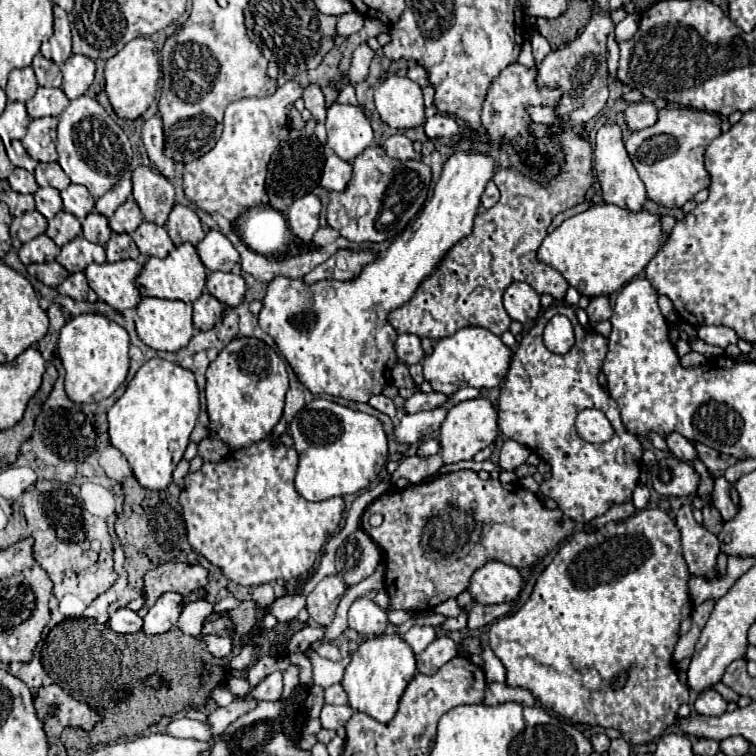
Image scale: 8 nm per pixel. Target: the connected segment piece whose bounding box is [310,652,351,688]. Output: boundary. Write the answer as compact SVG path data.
M310 652L310 660L314 664L314 672L312 672L312 682L316 686L322 686L322 688L328 688L336 682L342 680L342 674L344 674L344 668L346 664L349 664L351 656L348 656L342 660L342 662L332 662L332 660L326 660L326 658L320 658L316 652Z

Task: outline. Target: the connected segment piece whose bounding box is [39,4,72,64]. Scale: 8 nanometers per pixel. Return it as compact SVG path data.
M54 4L54 34L50 40L41 45L39 53L48 60L54 60L56 64L62 64L72 56L70 22L66 12L56 4Z

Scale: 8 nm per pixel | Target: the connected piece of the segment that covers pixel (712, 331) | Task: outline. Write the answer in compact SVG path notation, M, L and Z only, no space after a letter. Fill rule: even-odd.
M700 326L698 338L704 340L706 344L714 344L714 346L720 346L720 348L726 348L728 344L738 342L736 332L732 328L726 328L726 326Z

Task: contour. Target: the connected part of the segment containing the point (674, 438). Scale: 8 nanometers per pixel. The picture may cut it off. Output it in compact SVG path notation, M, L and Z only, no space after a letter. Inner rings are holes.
M672 432L672 434L666 436L666 446L668 446L668 450L670 450L676 458L686 460L686 462L692 462L692 460L698 456L696 450L694 450L694 446L692 446L684 436L680 436L678 432Z

